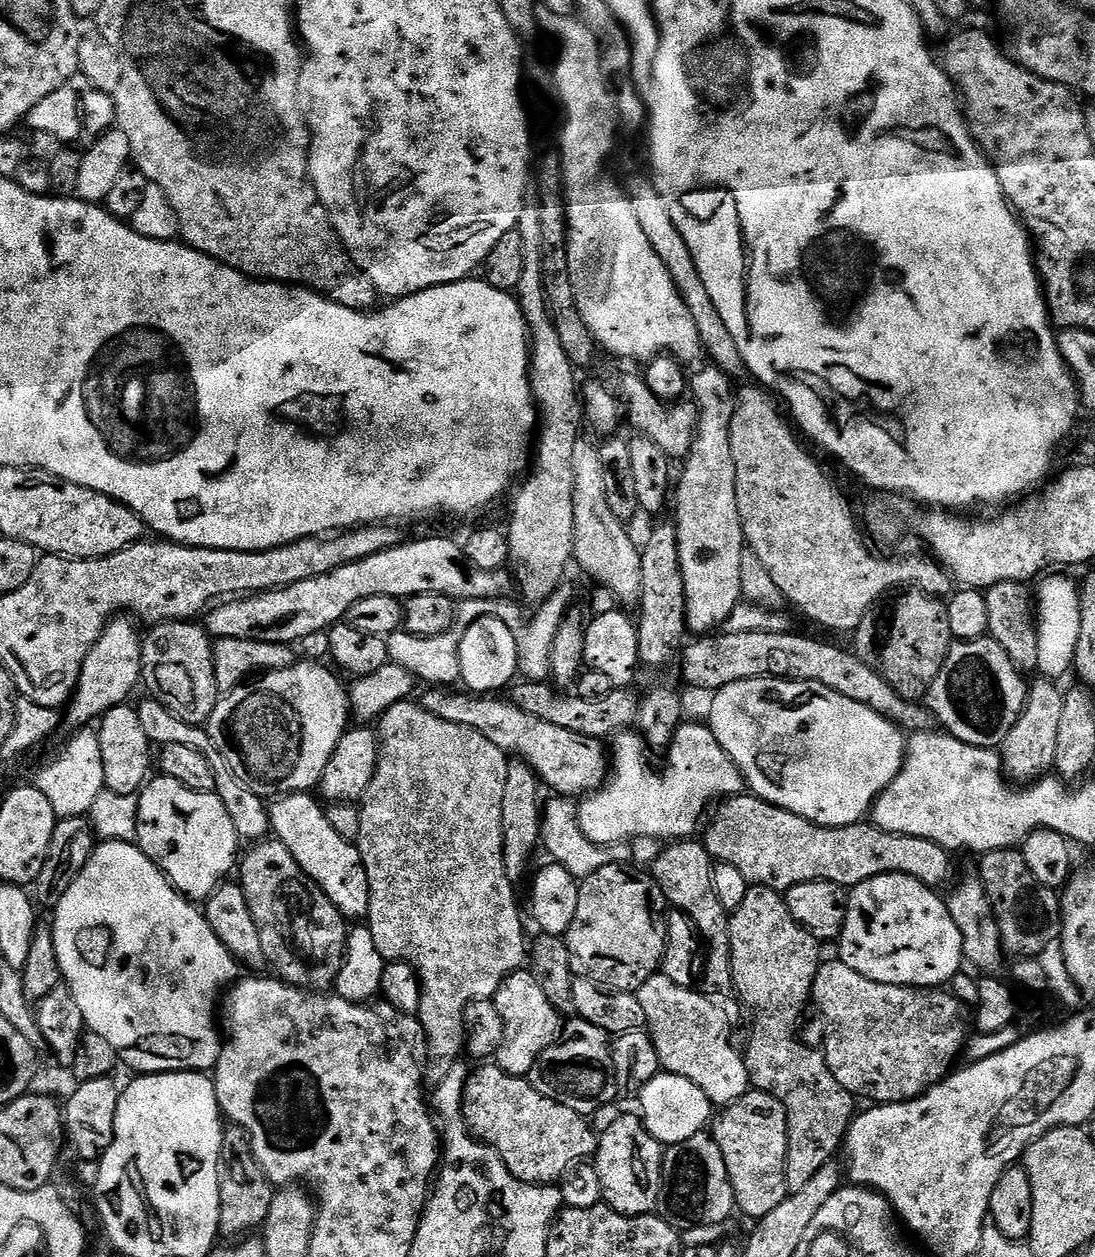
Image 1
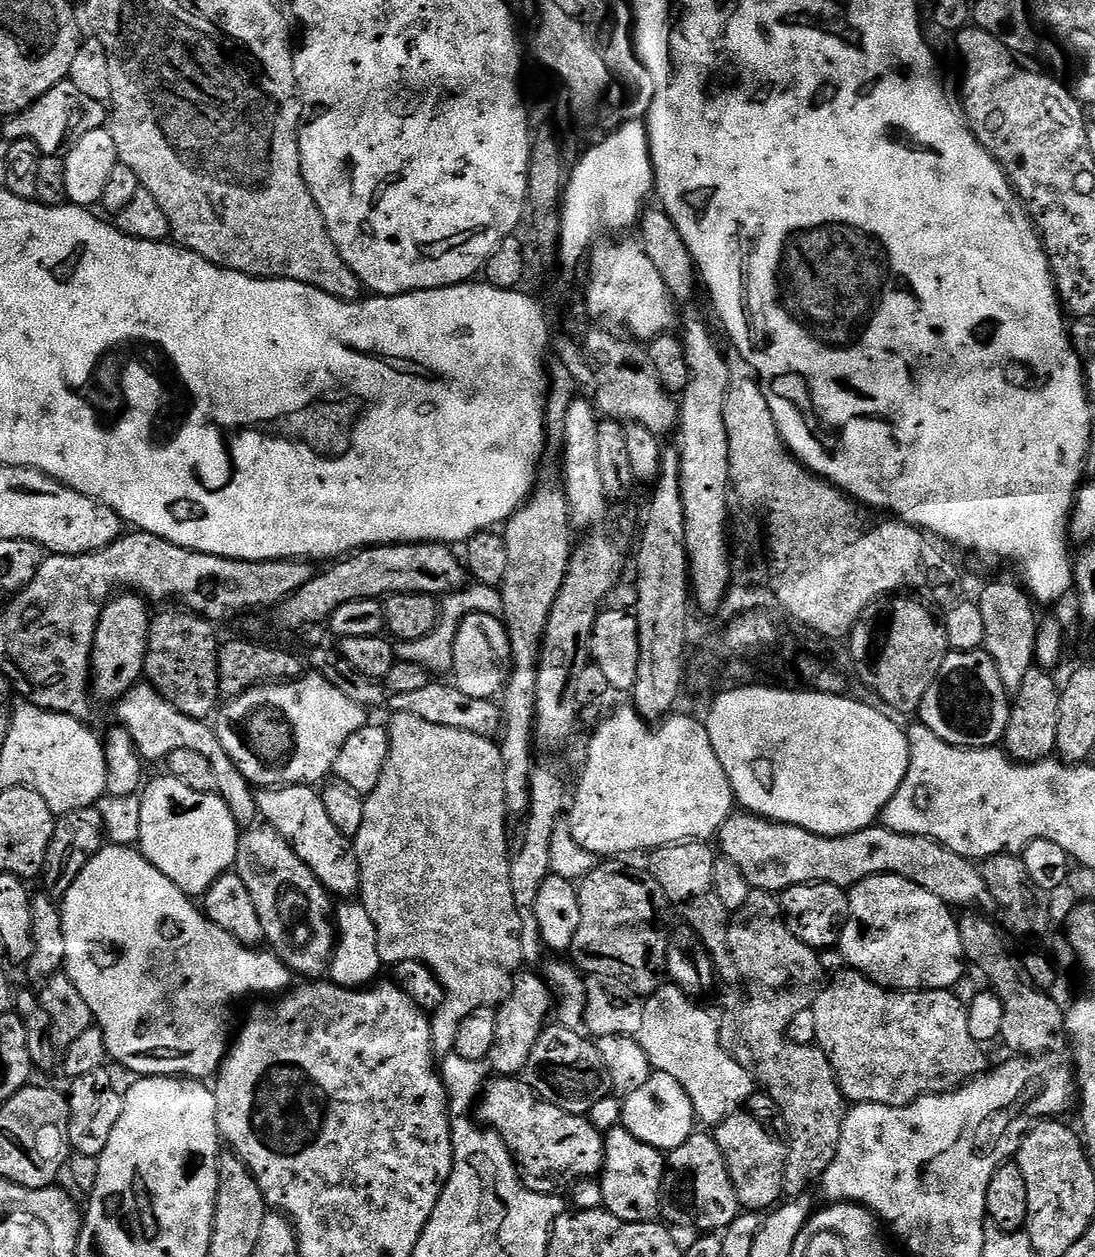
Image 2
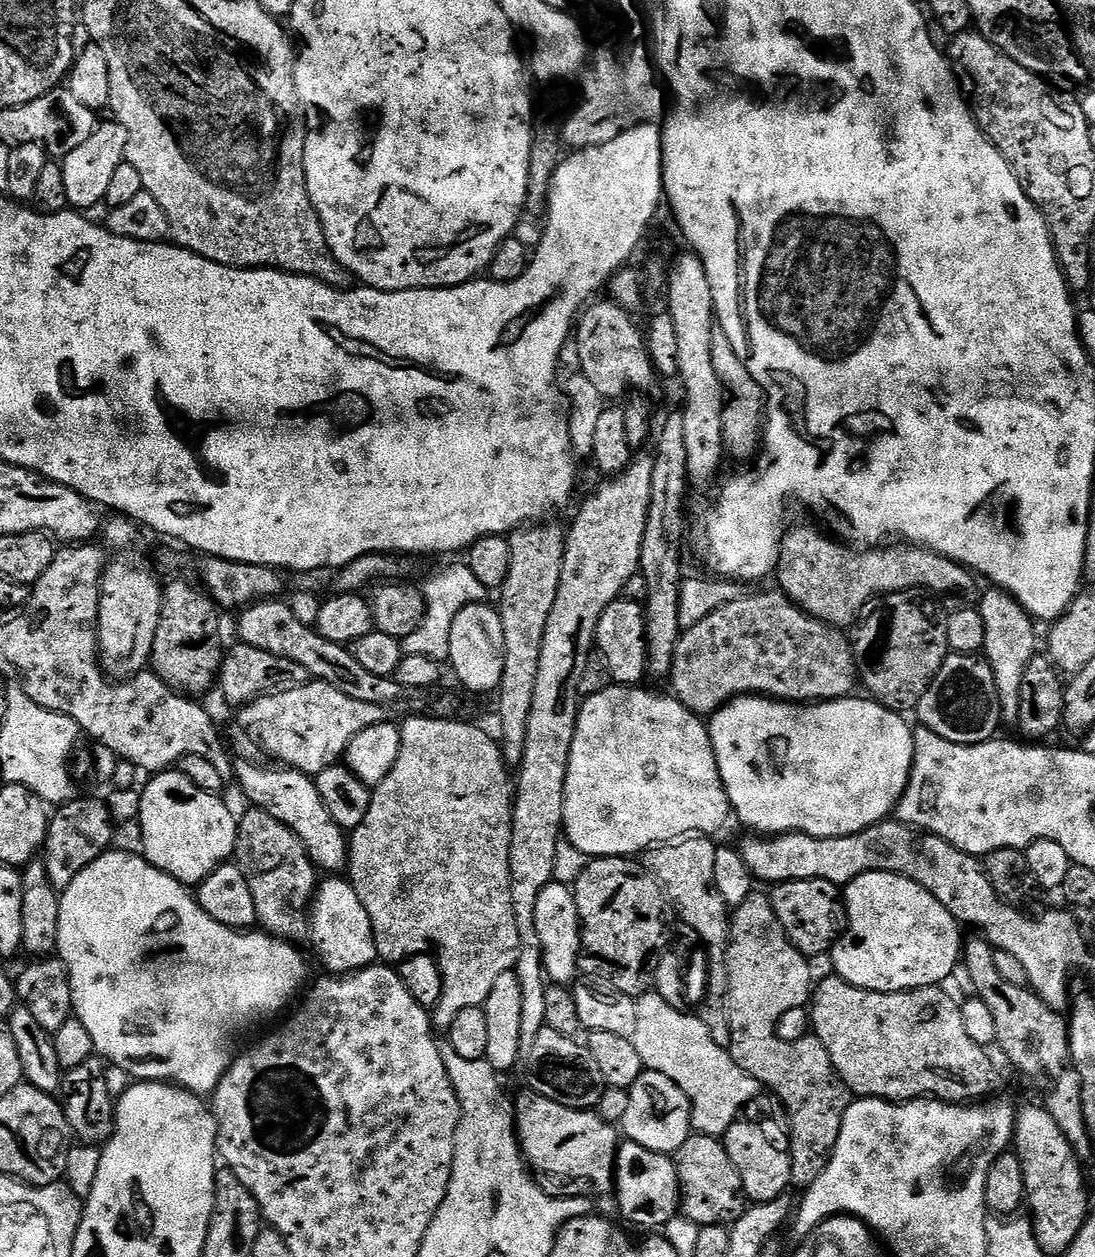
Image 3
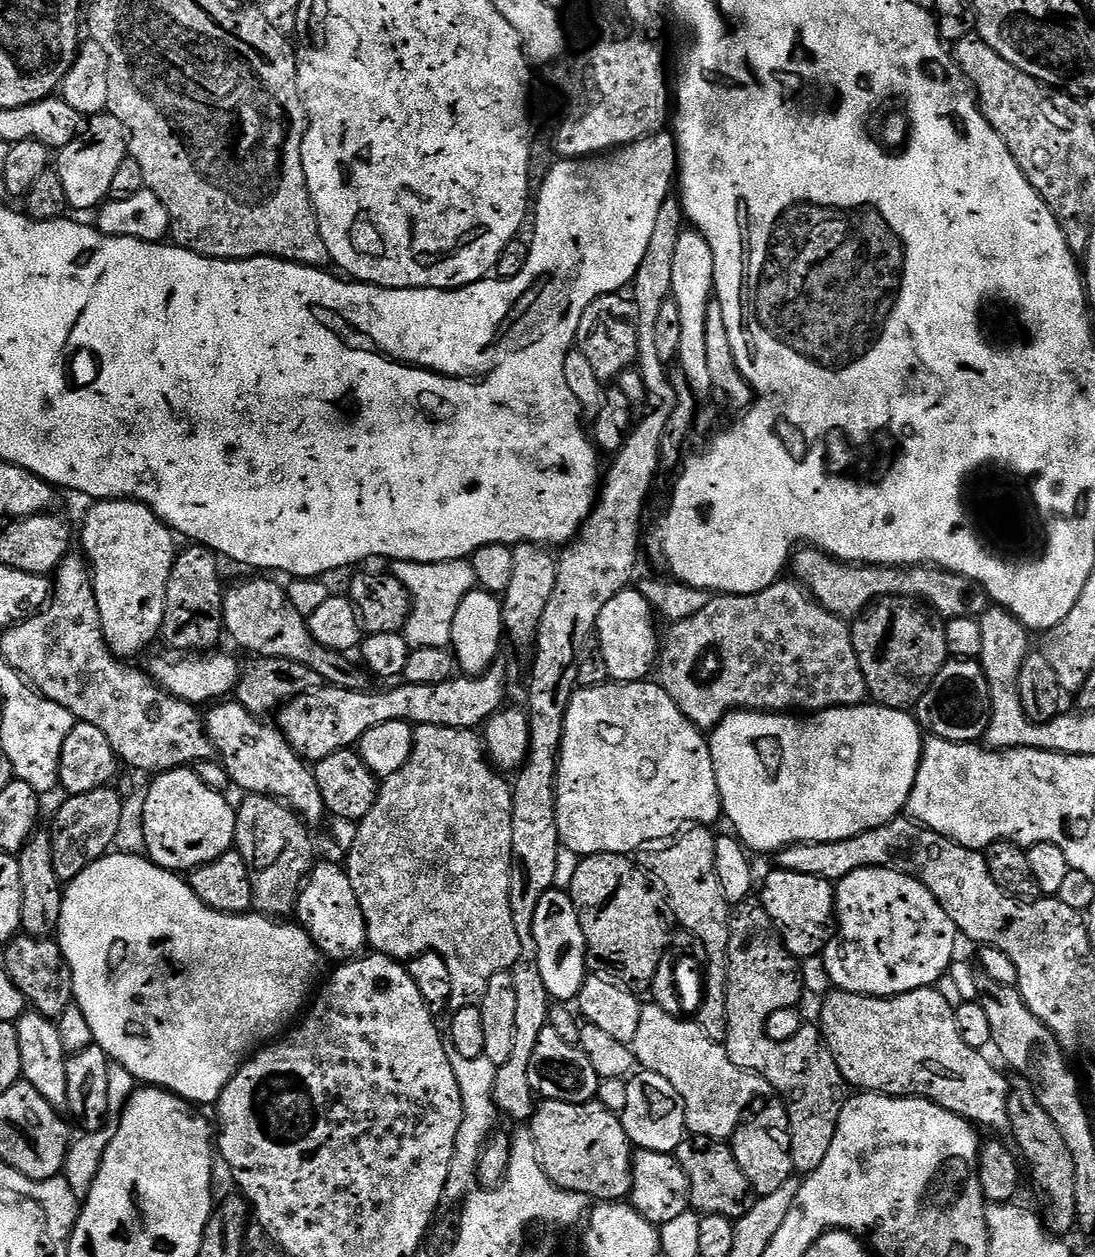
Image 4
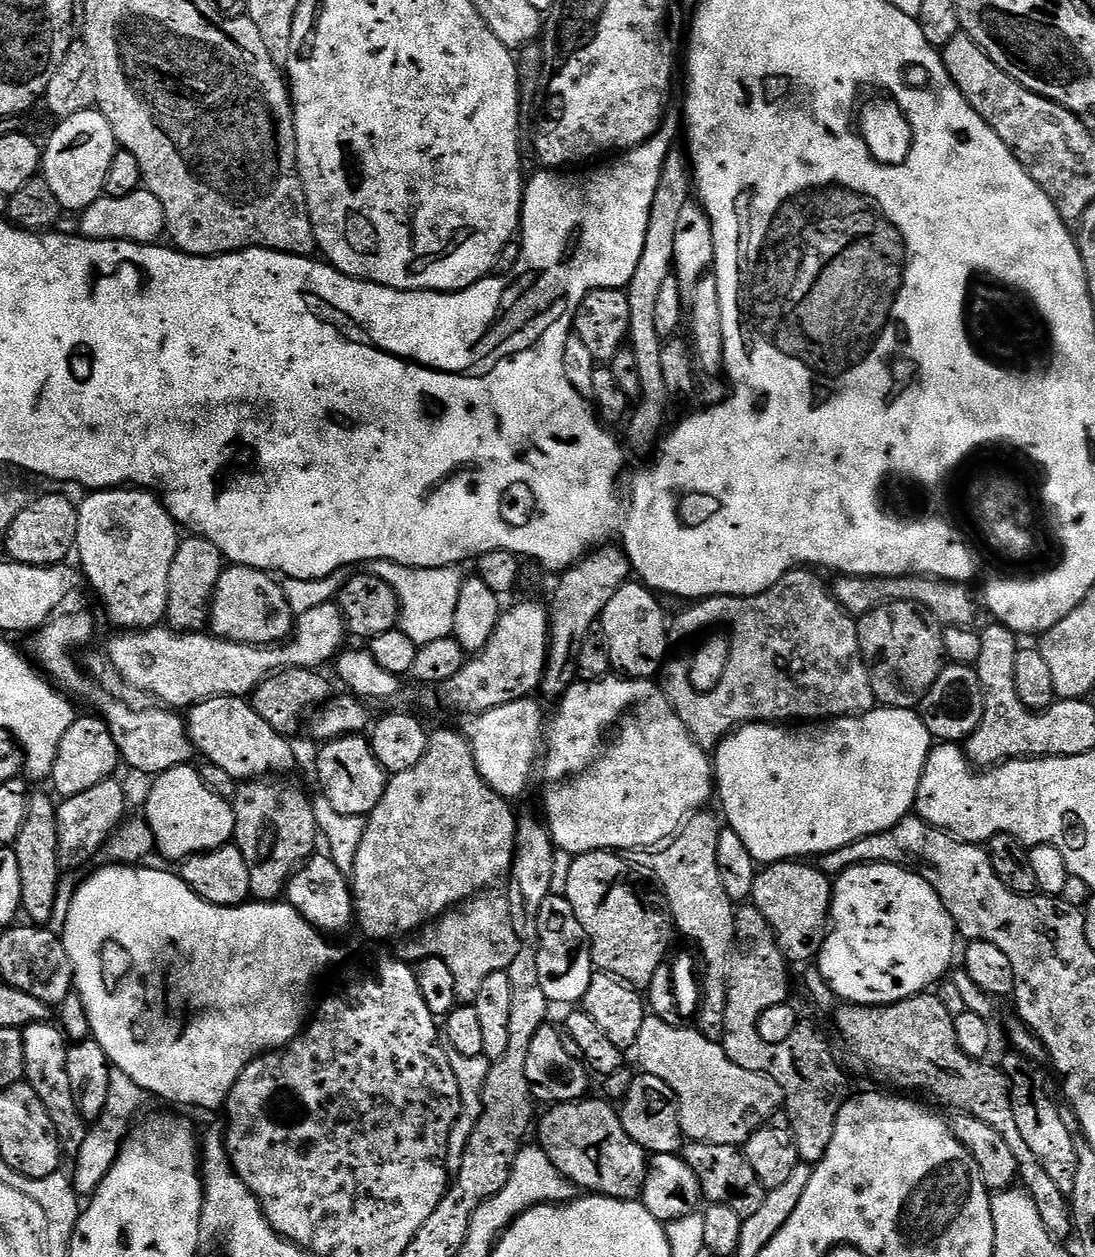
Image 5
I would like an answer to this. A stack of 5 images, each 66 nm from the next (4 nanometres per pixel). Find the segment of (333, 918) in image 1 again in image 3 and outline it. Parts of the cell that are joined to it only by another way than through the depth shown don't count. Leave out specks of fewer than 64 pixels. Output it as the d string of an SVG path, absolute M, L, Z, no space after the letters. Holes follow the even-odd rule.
M249 807L248 813L239 817L236 825L235 863L239 864L242 874L246 874L246 886L250 886L250 894L254 894L254 910L259 927L277 940L289 942L307 941L310 936L310 909L312 898L316 895L318 869L302 846L298 834L290 830L274 814L266 814L266 810Z

